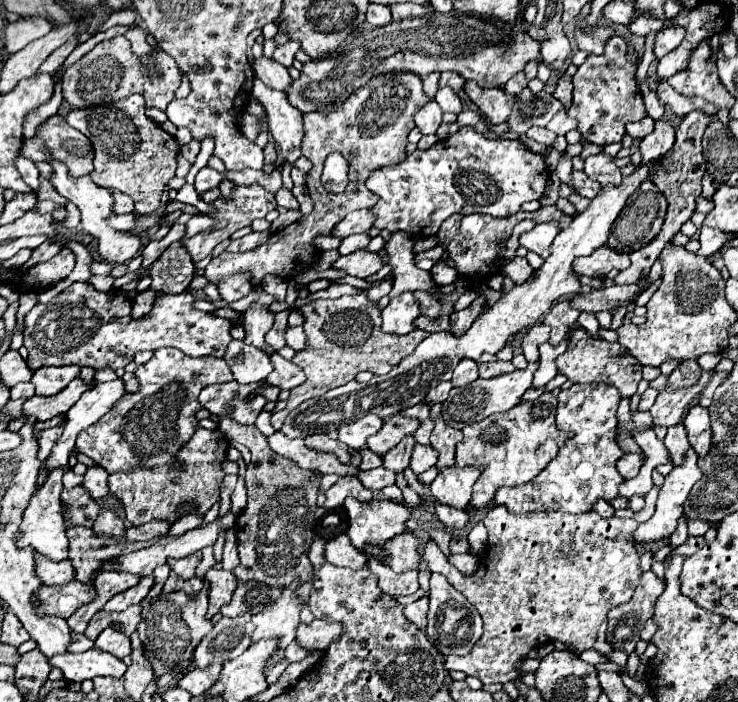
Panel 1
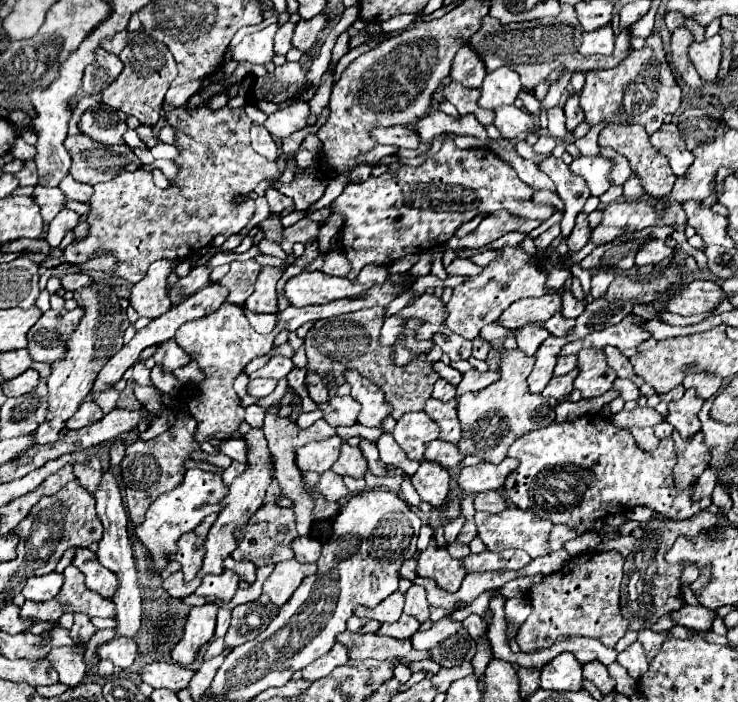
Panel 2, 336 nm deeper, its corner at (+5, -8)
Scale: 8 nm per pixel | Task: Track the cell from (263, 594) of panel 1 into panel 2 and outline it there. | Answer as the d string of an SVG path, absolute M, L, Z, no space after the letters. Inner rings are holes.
M225 570L219 576L205 576L201 586L195 590L195 594L197 596L215 596L223 604L229 604L239 588L237 582L239 582L239 576L231 570Z

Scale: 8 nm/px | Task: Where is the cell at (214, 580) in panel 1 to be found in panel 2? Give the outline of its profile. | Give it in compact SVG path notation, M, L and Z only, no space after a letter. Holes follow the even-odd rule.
M205 602L203 606L193 606L187 624L185 624L185 634L181 642L175 646L171 652L173 660L181 666L187 666L193 662L197 650L207 644L213 634L215 634L215 618L217 618L219 606L215 602Z

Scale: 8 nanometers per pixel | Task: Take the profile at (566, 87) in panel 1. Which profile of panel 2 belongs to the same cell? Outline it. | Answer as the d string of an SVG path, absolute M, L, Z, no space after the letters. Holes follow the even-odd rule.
M571 94L563 106L565 110L565 116L567 116L567 128L573 130L577 124L583 122L583 112L581 112L581 106L579 106L579 96L577 94Z

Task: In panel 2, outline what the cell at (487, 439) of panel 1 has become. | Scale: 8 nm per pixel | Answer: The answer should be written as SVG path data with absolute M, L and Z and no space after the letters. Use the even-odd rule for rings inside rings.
M503 350L501 352L501 378L499 382L479 390L469 392L459 398L459 424L463 436L457 444L461 454L479 456L485 462L499 464L507 456L507 448L531 430L549 426L555 420L555 404L541 394L529 394L527 376L533 370L533 356L525 356L521 350Z

